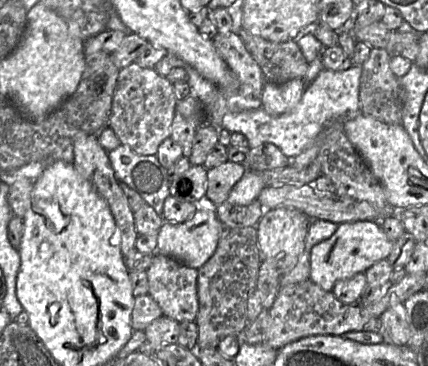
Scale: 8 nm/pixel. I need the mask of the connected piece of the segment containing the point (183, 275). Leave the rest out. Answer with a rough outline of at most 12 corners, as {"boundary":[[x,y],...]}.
{"boundary":[[154,252],[148,294],[163,315],[195,321],[198,269]]}

